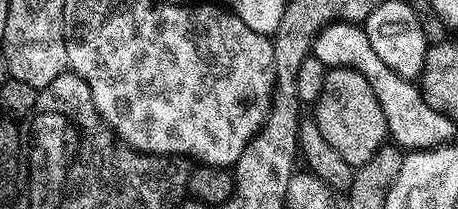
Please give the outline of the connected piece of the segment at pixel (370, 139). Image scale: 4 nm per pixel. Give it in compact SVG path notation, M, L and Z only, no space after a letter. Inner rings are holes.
M335 67L325 72L323 93L315 104L315 118L323 137L331 141L336 151L347 160L349 166L362 167L389 139L387 117L383 115L383 105L371 93L367 77L363 77L350 67Z

